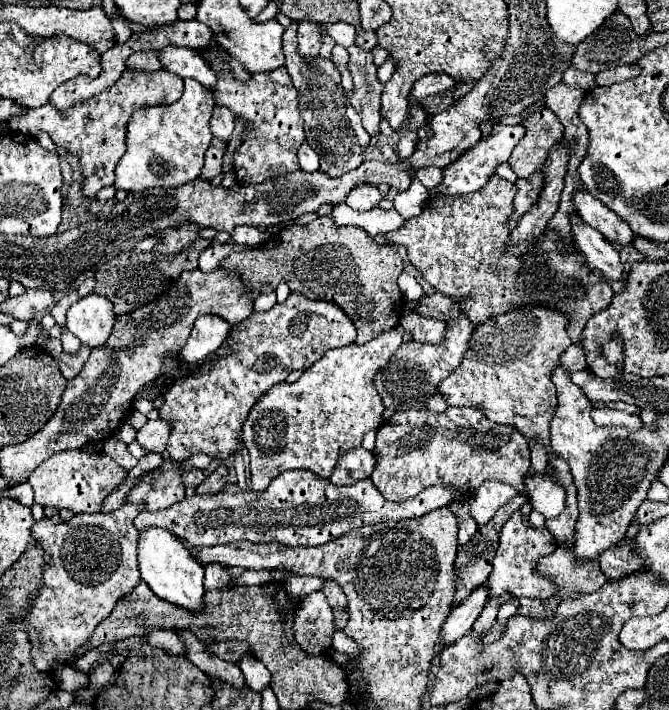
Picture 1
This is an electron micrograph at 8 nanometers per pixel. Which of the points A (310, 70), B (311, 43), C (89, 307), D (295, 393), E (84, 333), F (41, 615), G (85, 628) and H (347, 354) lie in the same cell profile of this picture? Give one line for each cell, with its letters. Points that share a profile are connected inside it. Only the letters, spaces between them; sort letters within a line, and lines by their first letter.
A
B
C E
D H
F G

